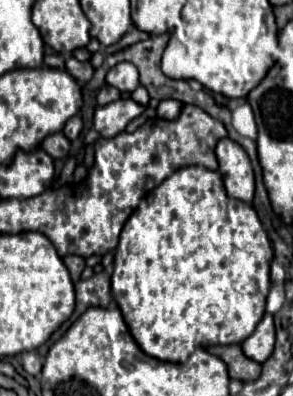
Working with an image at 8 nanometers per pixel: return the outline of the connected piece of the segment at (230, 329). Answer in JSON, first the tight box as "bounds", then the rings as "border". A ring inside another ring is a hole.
{"bounds":[111,166,273,362],"border":[[[185,166],[185,168],[175,170],[165,182],[161,182],[157,188],[153,188],[139,202],[137,210],[125,222],[117,250],[115,250],[115,268],[113,268],[113,276],[111,276],[111,292],[113,292],[113,298],[123,312],[123,318],[125,318],[133,338],[137,340],[141,350],[145,350],[145,354],[149,354],[157,360],[163,360],[163,362],[183,362],[189,356],[189,352],[197,346],[205,348],[211,344],[241,344],[249,334],[253,334],[257,322],[265,314],[265,294],[259,290],[257,280],[259,280],[259,276],[265,276],[265,280],[269,280],[271,260],[273,260],[273,248],[271,248],[269,236],[263,230],[253,206],[229,198],[225,188],[223,188],[223,180],[221,180],[219,172],[213,172],[213,170],[203,168],[203,166]]]}

